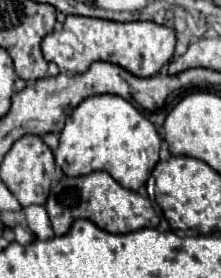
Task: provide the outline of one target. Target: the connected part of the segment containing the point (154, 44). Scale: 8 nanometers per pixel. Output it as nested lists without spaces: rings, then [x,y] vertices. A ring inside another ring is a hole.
[[[67,16],[63,30],[51,32],[41,42],[41,50],[47,62],[55,62],[63,72],[81,74],[93,62],[103,60],[125,68],[135,76],[155,76],[163,64],[173,58],[175,52],[175,32],[167,26],[155,22],[113,22],[87,16]],[[65,36],[71,36],[69,40]]]

